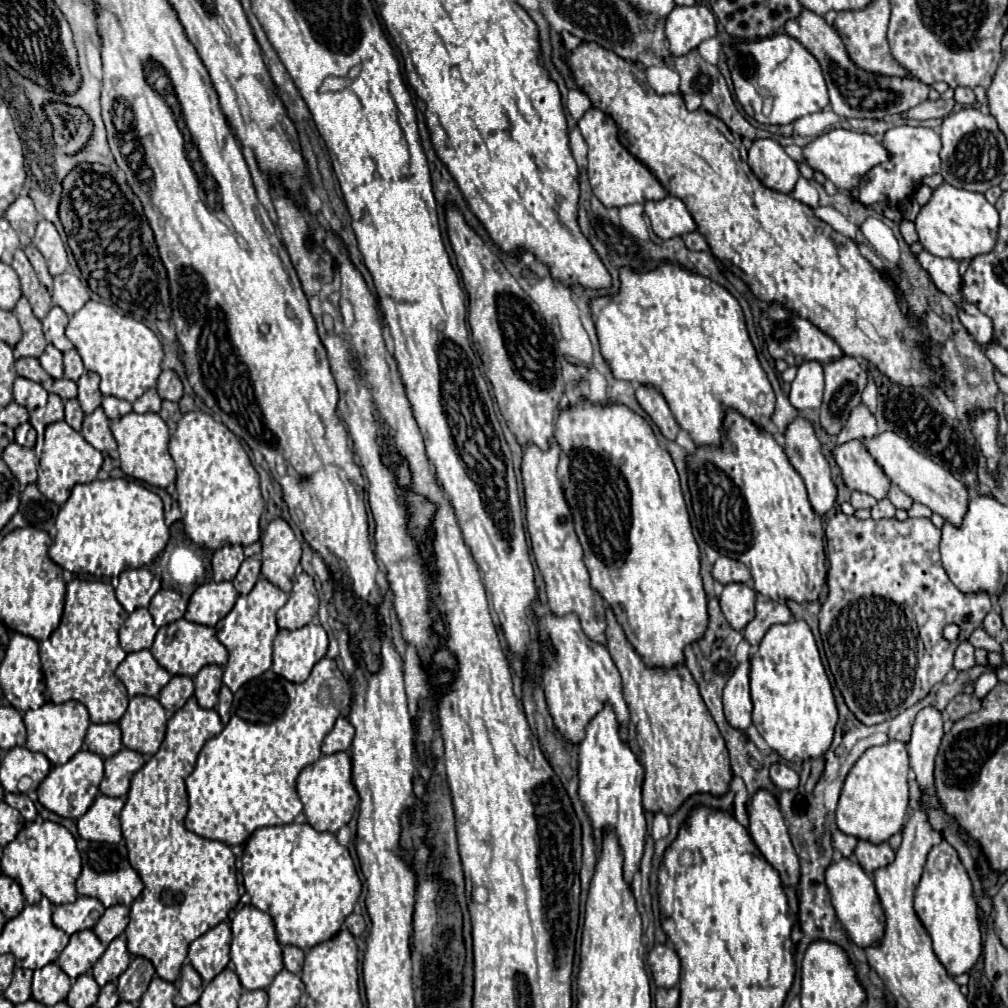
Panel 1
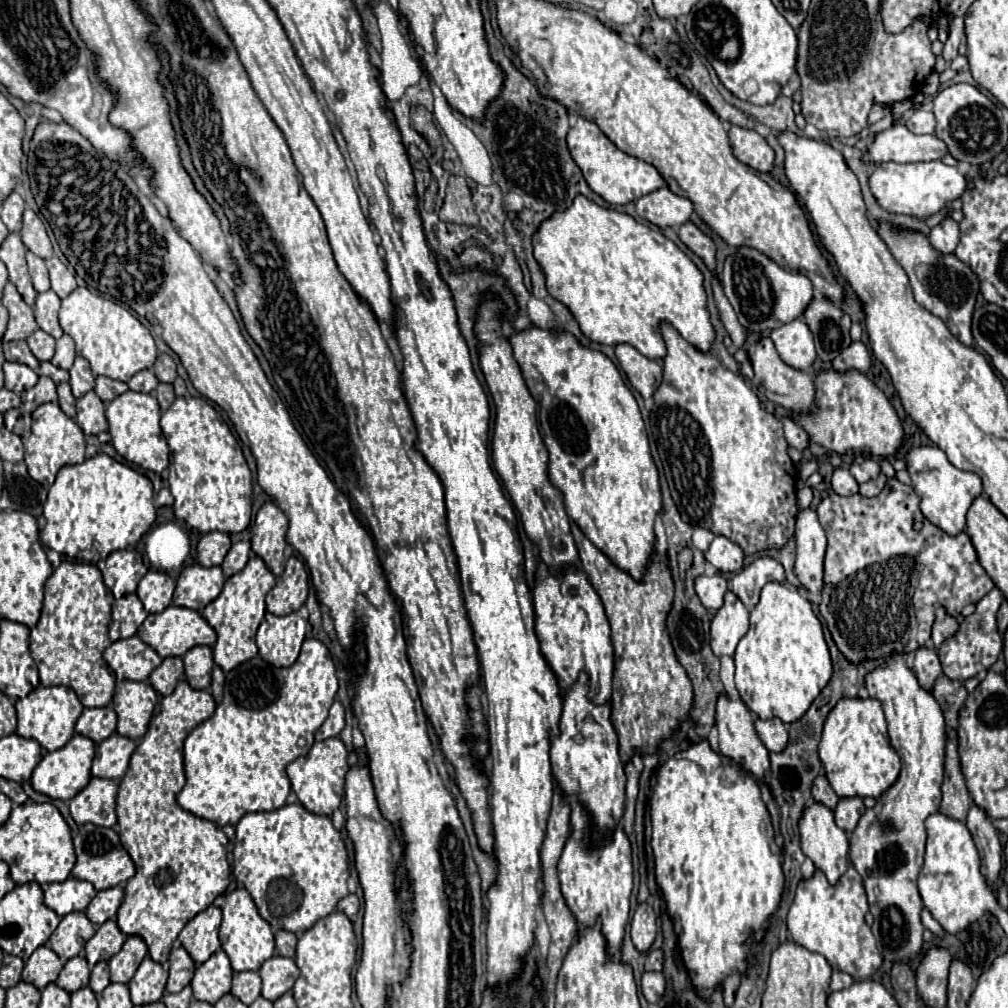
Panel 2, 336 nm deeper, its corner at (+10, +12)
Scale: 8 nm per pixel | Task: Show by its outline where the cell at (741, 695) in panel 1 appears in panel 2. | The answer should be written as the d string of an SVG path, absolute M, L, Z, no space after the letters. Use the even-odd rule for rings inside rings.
M734 592L724 594L724 606L716 612L710 628L710 646L716 656L734 656L738 640L748 632L748 608L734 596Z

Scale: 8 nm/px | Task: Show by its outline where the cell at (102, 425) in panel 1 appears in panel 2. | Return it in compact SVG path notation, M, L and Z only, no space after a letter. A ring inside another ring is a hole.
M88 392L84 394L78 402L78 416L76 416L76 424L82 428L82 432L86 436L90 434L100 434L108 430L108 422L104 416L104 402L96 396L96 392Z

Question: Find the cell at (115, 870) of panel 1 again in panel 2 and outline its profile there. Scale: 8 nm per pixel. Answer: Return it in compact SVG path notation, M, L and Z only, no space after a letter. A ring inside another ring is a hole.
M94 824L80 826L78 834L74 836L74 850L78 854L78 860L72 868L72 876L78 880L90 882L96 890L122 886L136 872L132 858L128 856L128 852L120 844L118 832L112 828L102 828L102 826L94 826Z

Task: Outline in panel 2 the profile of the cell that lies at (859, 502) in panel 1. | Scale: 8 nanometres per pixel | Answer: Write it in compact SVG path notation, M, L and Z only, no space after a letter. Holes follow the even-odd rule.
M836 468L832 476L832 490L840 496L850 496L858 492L858 482L846 468Z

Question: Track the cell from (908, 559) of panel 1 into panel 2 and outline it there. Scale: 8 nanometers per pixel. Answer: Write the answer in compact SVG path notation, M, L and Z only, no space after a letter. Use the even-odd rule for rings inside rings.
M888 478L882 492L874 498L864 498L860 494L828 494L816 508L818 520L828 536L820 614L838 650L854 664L862 660L884 660L894 650L918 650L930 640L930 628L938 606L944 606L952 616L960 616L966 604L976 604L994 588L992 578L978 562L970 536L966 532L946 536L942 528L922 516L918 502L912 486ZM914 522L922 522L922 530L914 530Z

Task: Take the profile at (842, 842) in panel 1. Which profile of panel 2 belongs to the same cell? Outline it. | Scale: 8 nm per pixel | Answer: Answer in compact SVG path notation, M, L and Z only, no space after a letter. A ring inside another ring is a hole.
M816 776L814 778L814 782L812 782L812 796L814 796L814 800L826 804L828 808L834 808L836 802L838 802L838 796L830 788L830 782L826 780L826 776Z

